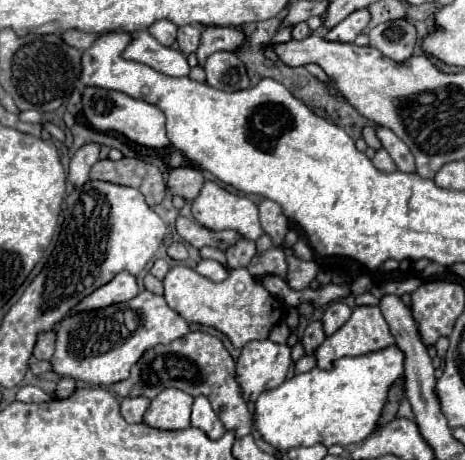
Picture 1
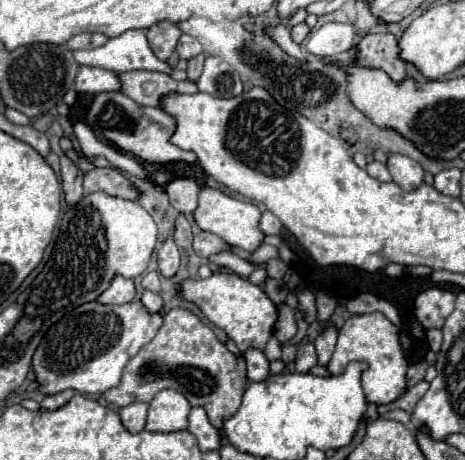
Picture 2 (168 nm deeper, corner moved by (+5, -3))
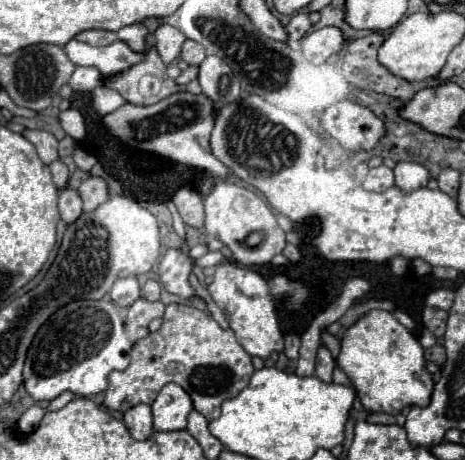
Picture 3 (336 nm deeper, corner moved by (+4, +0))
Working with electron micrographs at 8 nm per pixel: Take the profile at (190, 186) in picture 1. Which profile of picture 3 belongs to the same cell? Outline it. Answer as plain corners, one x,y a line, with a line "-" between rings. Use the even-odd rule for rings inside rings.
181,188
173,196
173,204
187,226
203,228
205,210
203,210
203,196
191,188

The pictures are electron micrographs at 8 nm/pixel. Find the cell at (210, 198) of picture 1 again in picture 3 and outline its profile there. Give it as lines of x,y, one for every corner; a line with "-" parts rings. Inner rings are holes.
217,182
215,188
205,196
205,232
211,238
221,240
233,254
235,262
243,264
243,266
263,266
269,264
273,256
281,254
283,248
287,246
285,240
285,232
279,228
273,210
269,208
269,204
255,192
229,184
229,182
-
251,232
259,232
261,234
261,244
255,248
245,246
245,238

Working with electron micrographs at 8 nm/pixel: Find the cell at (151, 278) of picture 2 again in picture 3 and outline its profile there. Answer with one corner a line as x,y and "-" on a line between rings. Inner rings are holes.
147,280
145,286
143,286
143,298
147,298
149,302
155,302
155,300
159,300
159,294
161,294
161,286
159,286
159,282
155,282
155,280

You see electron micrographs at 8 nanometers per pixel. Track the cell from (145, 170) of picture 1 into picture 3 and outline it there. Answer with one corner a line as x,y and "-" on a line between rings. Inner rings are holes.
93,176
83,180
83,184
79,186
79,196
83,200
83,212
85,214
95,210
99,204
103,204
109,198
105,182
101,178
93,178

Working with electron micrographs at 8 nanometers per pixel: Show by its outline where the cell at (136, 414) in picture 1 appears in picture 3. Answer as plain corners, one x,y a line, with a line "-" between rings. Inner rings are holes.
139,404
125,412
125,426
129,428
131,436
135,440
147,440
153,434
153,418
151,418
151,406

